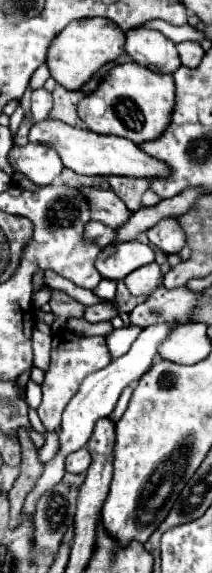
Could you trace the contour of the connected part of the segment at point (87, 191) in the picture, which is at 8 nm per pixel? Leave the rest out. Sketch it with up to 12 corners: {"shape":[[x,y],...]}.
{"shape":[[81,187],[93,219],[113,229],[131,211],[113,191]]}

